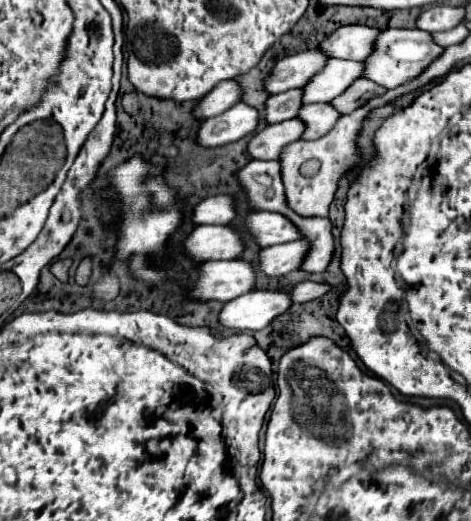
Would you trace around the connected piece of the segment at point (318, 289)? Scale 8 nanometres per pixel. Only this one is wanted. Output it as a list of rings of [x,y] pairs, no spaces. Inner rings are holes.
[[[306,280],[306,282],[300,282],[296,284],[290,294],[294,294],[294,302],[300,304],[300,302],[310,302],[310,300],[316,300],[320,296],[324,296],[326,292],[330,292],[332,286],[326,284],[326,282],[312,282],[312,280]]]

